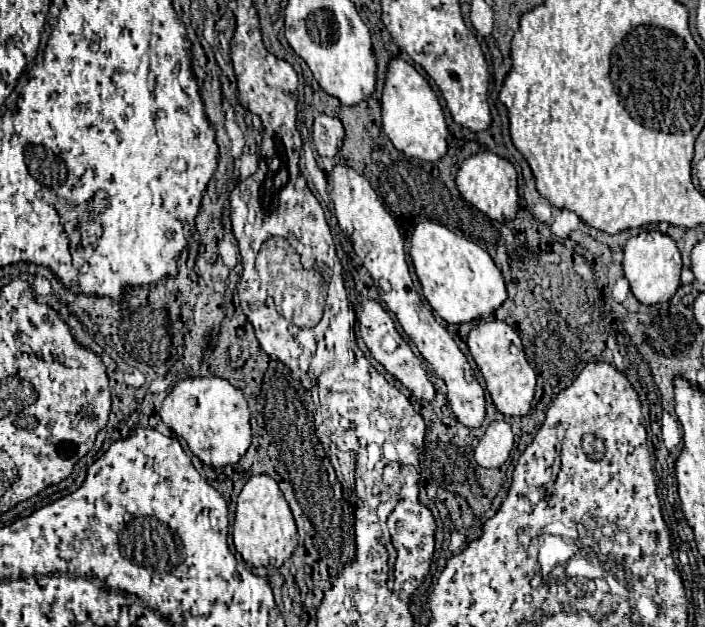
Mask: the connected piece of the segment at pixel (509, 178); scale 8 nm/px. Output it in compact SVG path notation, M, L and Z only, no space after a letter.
M482 152L464 160L456 176L456 186L460 194L486 216L498 222L510 222L516 218L516 212L518 212L518 182L516 180L518 180L516 170L506 158L500 158L492 152Z

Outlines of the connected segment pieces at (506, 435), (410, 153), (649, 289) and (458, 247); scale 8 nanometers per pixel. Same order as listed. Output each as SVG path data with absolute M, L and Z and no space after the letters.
M492 422L484 434L484 446L474 452L474 458L484 468L500 468L514 446L514 434L510 424L506 422Z
M394 58L388 64L386 86L382 94L382 128L392 140L394 148L404 152L408 158L438 162L446 156L448 126L438 96L430 88L428 80L422 74L418 74L414 66L410 66L400 58Z
M640 230L624 246L622 268L638 302L656 304L656 302L668 302L676 294L680 286L682 258L680 250L676 248L676 242L668 234L662 234L658 230Z
M420 222L412 232L410 256L420 280L422 292L432 310L448 324L472 322L490 316L508 298L502 272L492 262L490 254L474 242L456 236L438 222Z

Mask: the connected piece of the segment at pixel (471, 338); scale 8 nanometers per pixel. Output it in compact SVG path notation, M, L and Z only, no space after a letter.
M480 322L470 334L468 334L468 348L472 352L472 358L476 366L480 368L486 388L494 400L494 406L504 416L526 416L530 412L530 404L534 398L536 388L536 372L526 360L522 342L518 334L506 326L504 322Z

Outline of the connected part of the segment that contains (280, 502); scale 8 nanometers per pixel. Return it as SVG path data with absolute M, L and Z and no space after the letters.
M252 476L238 496L232 540L250 566L282 566L298 546L298 532L278 482L270 476Z

